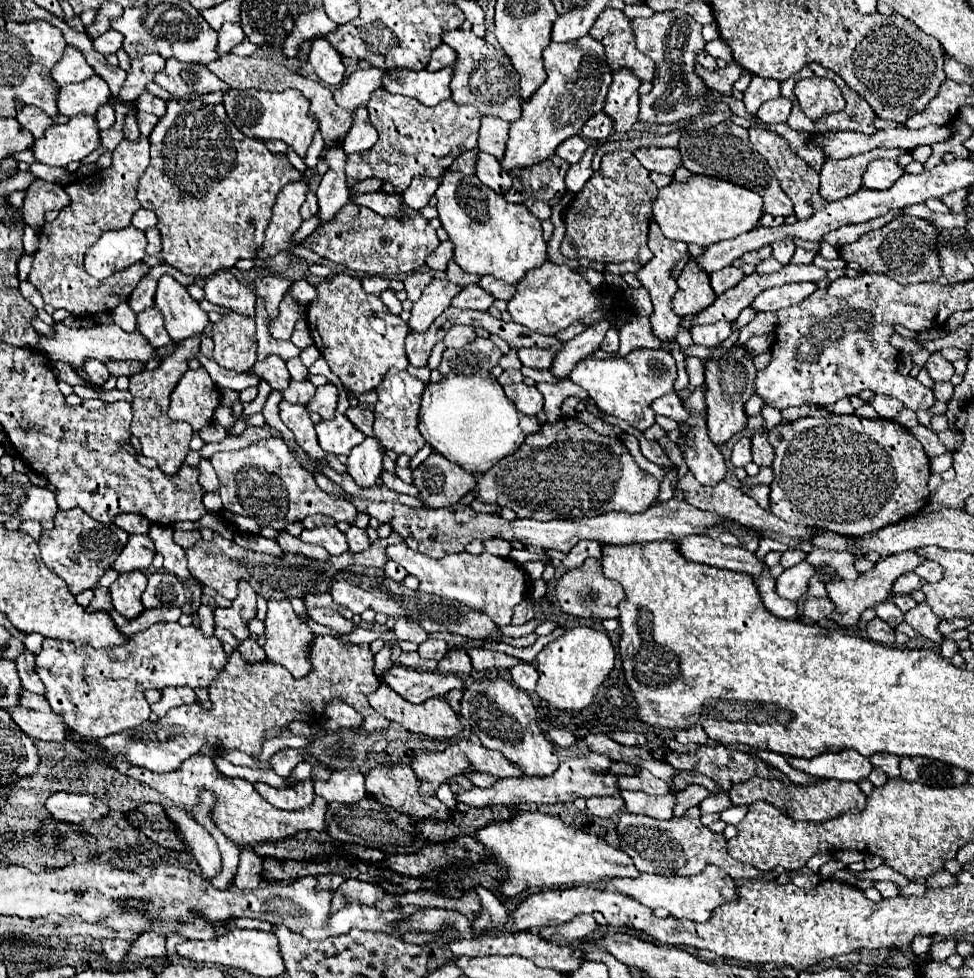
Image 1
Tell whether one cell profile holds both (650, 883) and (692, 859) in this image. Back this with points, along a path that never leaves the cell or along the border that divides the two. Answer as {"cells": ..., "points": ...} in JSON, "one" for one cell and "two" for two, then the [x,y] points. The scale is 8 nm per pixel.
{"cells":"two","points":[[641,873],[690,877],[702,872],[708,864],[713,864],[713,866],[725,870],[726,874],[729,874],[739,883]]}

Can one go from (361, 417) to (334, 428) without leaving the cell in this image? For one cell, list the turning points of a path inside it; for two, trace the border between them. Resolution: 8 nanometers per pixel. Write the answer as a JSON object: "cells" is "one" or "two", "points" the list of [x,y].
{"cells":"two","points":[[345,414],[346,418],[367,437]]}

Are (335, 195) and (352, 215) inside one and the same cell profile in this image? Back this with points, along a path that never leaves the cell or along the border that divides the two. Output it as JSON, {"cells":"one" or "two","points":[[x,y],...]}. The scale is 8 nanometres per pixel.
{"cells":"two","points":[[320,226],[326,225],[326,222],[333,221],[334,216],[338,214],[338,212],[351,201]]}

